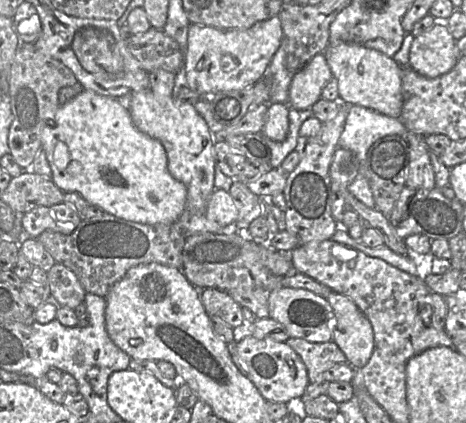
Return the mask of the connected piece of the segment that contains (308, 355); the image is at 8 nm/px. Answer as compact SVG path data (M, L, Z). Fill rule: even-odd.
M290 337L286 344L301 357L306 365L310 384L322 383L324 374L332 366L348 363L345 354L333 341L311 343L304 339Z

